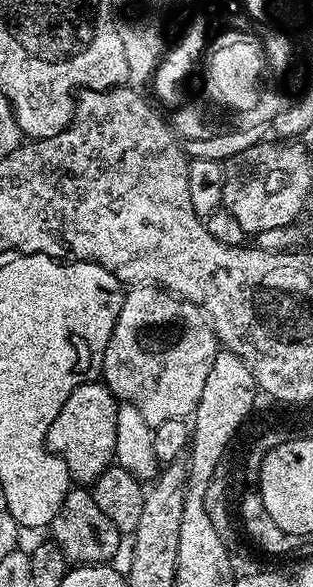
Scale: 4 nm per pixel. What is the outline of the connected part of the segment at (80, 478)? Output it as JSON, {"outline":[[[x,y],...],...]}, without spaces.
{"outline":[[[89,381],[78,385],[66,397],[54,425],[48,430],[48,450],[54,452],[66,465],[69,476],[77,484],[92,485],[116,457],[118,437],[118,399],[107,385],[100,381]]]}

